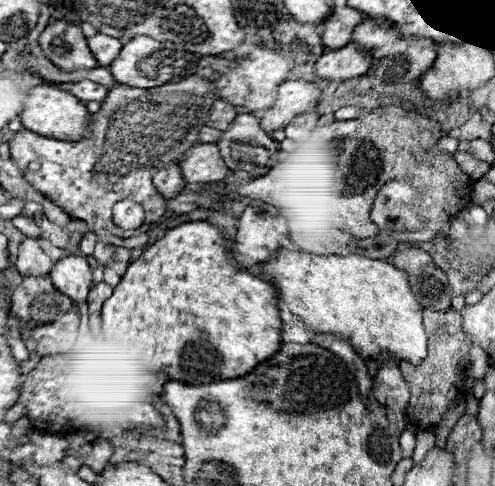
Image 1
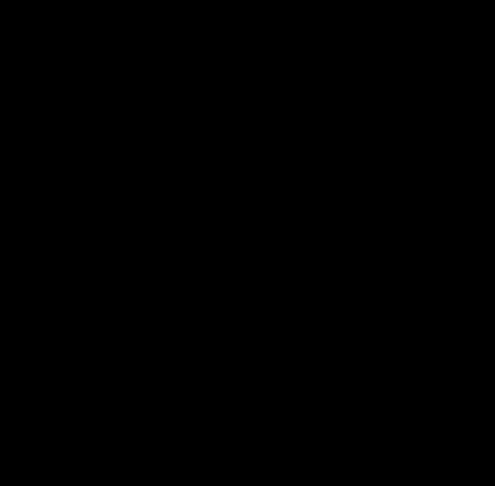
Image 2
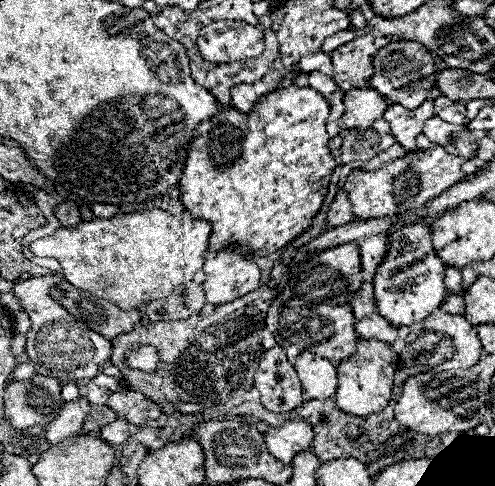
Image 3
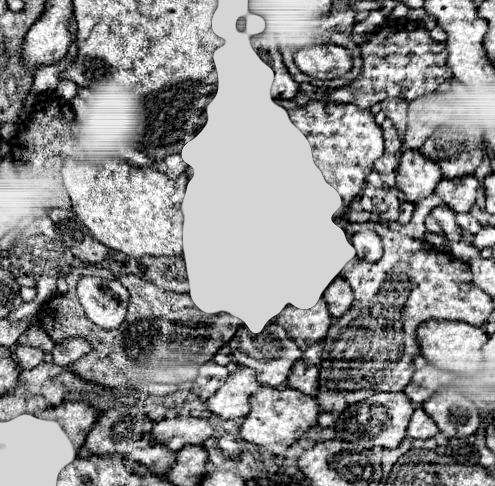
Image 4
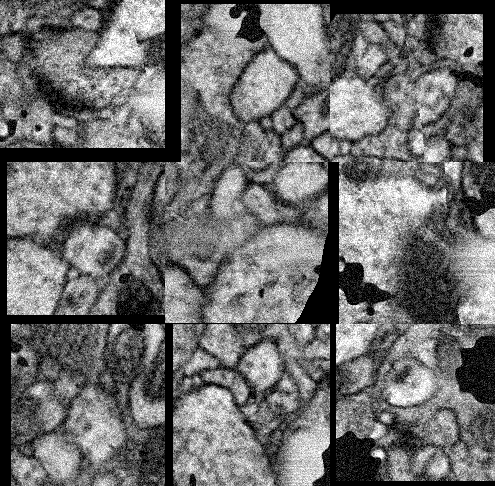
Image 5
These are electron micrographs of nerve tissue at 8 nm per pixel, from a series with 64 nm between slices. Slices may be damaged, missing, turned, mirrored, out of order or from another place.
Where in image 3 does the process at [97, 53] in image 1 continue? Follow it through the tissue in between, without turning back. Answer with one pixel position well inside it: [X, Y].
[494, 339]

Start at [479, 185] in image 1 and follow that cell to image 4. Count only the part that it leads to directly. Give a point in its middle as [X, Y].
[39, 254]

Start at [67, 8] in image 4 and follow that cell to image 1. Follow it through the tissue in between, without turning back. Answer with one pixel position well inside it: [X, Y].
[427, 482]

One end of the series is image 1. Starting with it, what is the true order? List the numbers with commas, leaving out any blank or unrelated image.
1, 4, 5, 3

